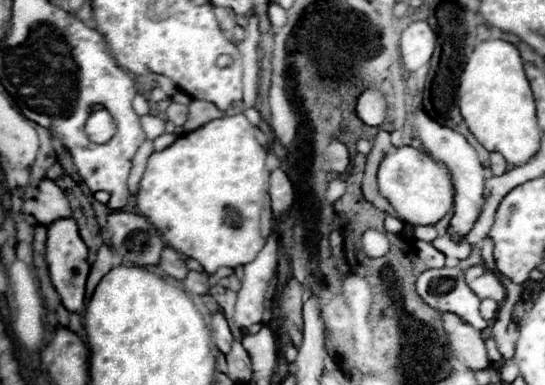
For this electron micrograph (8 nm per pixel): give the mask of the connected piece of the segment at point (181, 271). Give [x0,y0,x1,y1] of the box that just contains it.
[160,247,188,281]

